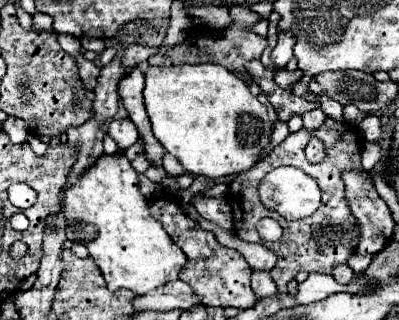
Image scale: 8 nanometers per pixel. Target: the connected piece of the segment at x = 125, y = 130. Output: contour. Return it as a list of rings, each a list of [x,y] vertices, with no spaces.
[[[117,118],[117,120],[113,120],[109,124],[109,128],[107,128],[107,134],[117,142],[117,146],[121,150],[127,150],[139,138],[139,132],[137,132],[135,124],[129,118]]]

